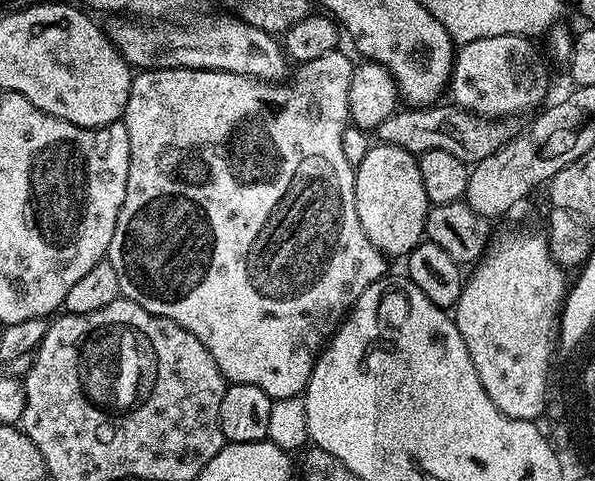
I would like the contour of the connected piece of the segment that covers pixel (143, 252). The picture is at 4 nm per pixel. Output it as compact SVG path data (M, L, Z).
M335 50L320 54L320 58L301 61L295 72L293 69L288 82L267 82L255 80L252 76L209 72L203 68L147 68L139 71L130 81L124 113L130 147L128 182L108 253L121 299L136 302L136 306L148 310L148 314L168 318L200 338L230 384L256 386L273 401L305 393L314 364L330 337L337 332L360 294L364 294L372 282L383 279L388 272L387 257L376 250L372 242L368 242L368 234L364 234L360 218L356 218L355 169L348 166L348 158L344 158L344 146L340 142L350 119L348 82L355 67L355 61L350 61L342 50Z

